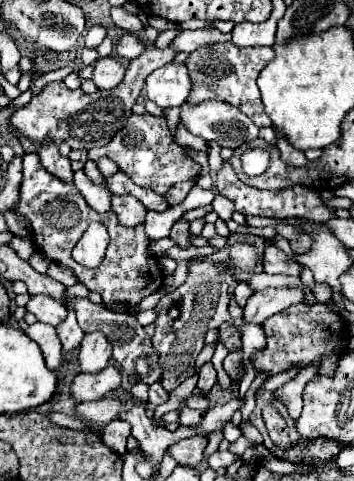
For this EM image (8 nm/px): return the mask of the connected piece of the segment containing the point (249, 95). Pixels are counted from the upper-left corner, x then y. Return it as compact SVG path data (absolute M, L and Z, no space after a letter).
M212 43L206 47L198 47L186 59L188 75L192 81L192 89L186 101L190 105L198 105L208 99L226 101L234 107L240 107L240 111L246 113L258 127L270 127L272 123L262 107L256 79L272 59L274 59L272 47L236 47L232 43Z

